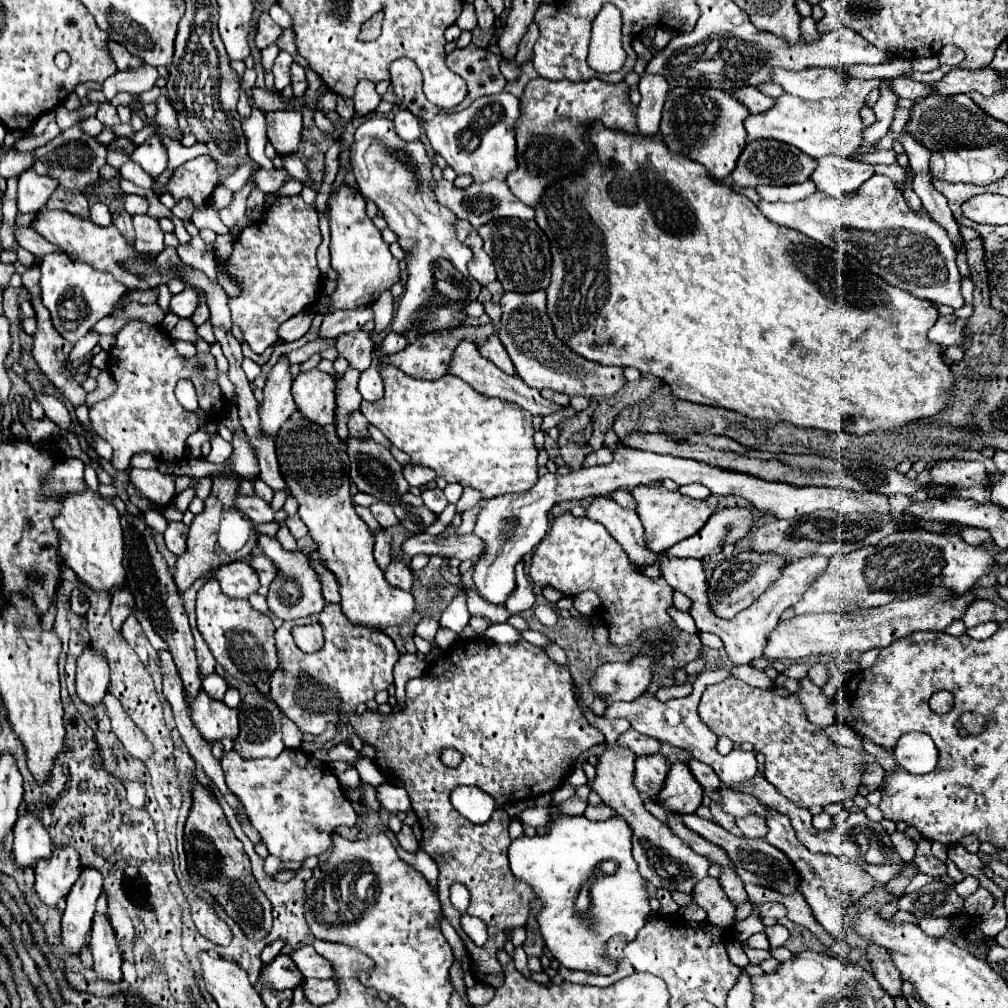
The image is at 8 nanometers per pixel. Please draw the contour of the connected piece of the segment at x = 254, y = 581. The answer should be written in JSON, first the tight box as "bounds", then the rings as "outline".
{"bounds":[213,561,259,599],"outline":[[[235,561],[229,565],[221,565],[217,571],[213,571],[213,579],[219,581],[221,591],[227,597],[247,599],[251,593],[259,589],[257,573],[249,567],[247,561]]]}

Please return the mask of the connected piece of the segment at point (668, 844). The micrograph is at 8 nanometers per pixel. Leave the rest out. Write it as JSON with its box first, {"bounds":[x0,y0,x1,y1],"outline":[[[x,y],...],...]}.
{"bounds":[589,743,711,893],"outline":[[[615,743],[609,745],[609,749],[599,757],[597,763],[597,777],[589,783],[593,791],[609,805],[613,807],[621,817],[625,817],[627,825],[633,829],[633,857],[639,865],[641,875],[653,883],[655,887],[667,889],[667,891],[679,891],[679,893],[691,893],[695,883],[703,877],[707,877],[707,869],[711,863],[693,853],[665,823],[655,819],[643,805],[643,799],[639,797],[639,791],[633,785],[635,775],[635,757],[631,751],[619,749]]]}

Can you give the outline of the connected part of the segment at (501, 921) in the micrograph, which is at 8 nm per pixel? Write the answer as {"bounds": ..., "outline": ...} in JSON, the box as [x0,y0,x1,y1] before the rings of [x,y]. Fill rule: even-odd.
{"bounds":[349,638,605,989],"outline":[[[475,638],[464,640],[462,648],[462,639],[459,639],[455,647],[443,655],[443,659],[429,665],[423,677],[411,679],[407,683],[407,707],[403,711],[395,715],[391,713],[389,717],[373,711],[365,711],[361,717],[357,713],[351,713],[349,723],[365,743],[377,749],[375,763],[379,765],[385,781],[403,787],[411,797],[413,811],[417,813],[423,827],[421,849],[429,853],[439,867],[437,887],[443,915],[465,943],[475,981],[491,985],[495,989],[501,987],[503,971],[497,961],[497,951],[505,947],[505,941],[517,925],[525,925],[529,915],[529,901],[535,899],[535,893],[529,885],[517,881],[509,869],[509,815],[493,813],[487,823],[475,825],[453,808],[449,795],[459,785],[477,785],[485,793],[495,797],[497,805],[503,805],[509,803],[515,793],[555,791],[567,779],[579,755],[605,741],[605,735],[585,719],[581,707],[577,705],[569,669],[555,665],[547,657],[545,649],[535,647],[527,641],[519,641],[519,645],[486,645],[486,641]],[[445,747],[455,747],[463,755],[459,767],[451,769],[439,761],[439,755]],[[453,883],[465,885],[471,893],[471,903],[465,913],[483,919],[489,927],[489,941],[483,947],[473,945],[473,941],[463,933],[459,925],[463,913],[449,901],[449,889]]]}

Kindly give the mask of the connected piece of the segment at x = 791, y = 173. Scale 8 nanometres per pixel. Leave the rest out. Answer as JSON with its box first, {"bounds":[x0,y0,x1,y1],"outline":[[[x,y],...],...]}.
{"bounds":[731,141,817,187],"outline":[[[751,141],[747,143],[745,151],[741,153],[735,171],[731,173],[735,185],[739,187],[757,187],[757,185],[795,185],[803,183],[811,177],[813,169],[817,167],[817,161],[793,145],[785,145],[779,141]]]}

